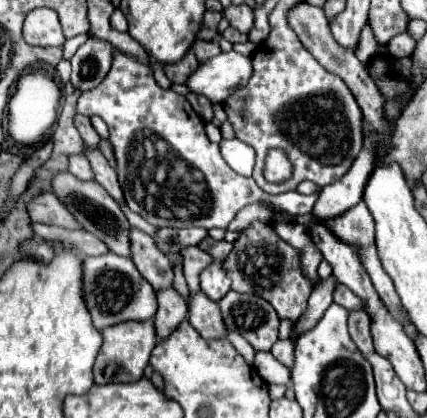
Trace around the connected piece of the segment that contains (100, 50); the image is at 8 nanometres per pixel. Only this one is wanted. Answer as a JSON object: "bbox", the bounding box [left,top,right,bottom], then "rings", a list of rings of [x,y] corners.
{"bbox":[70,38,112,90],"rings":[[[88,38],[72,56],[72,76],[70,82],[74,90],[96,88],[112,66],[112,48],[110,42],[100,38]]]}

